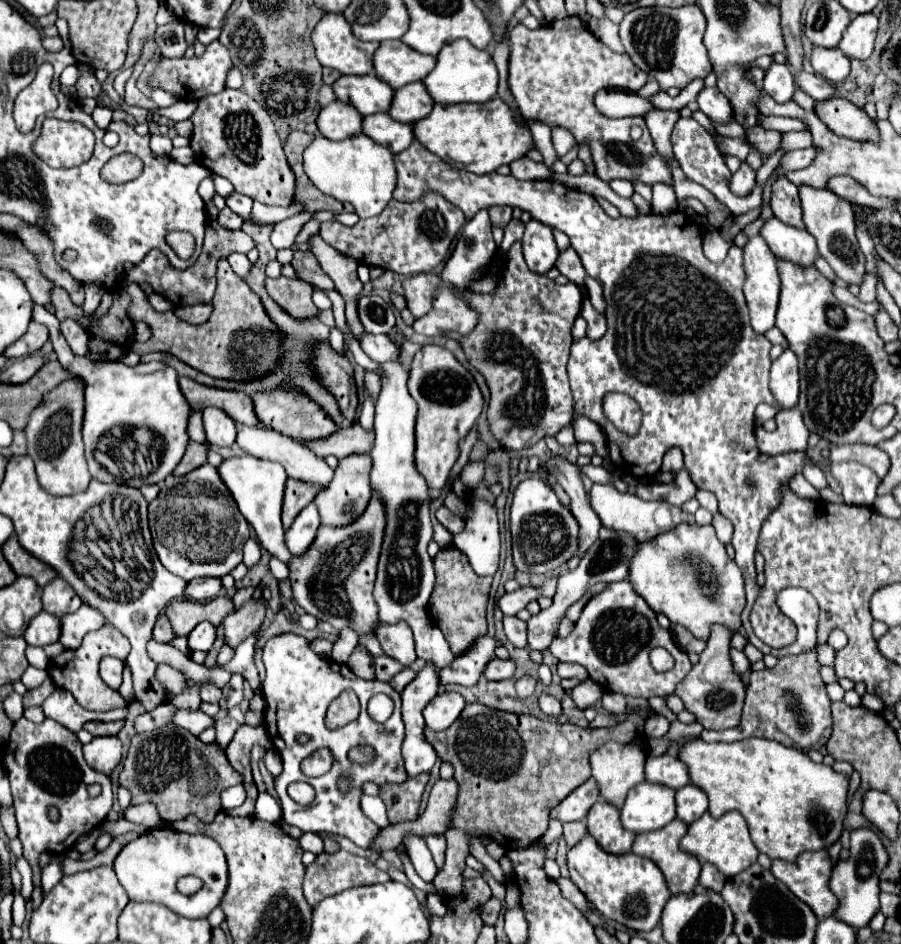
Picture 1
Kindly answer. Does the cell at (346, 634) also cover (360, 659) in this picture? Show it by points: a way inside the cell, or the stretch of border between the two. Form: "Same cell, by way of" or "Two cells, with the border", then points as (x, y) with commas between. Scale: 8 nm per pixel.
Two cells, with the border (347, 665), (348, 660), (352, 655), (352, 652), (357, 648), (358, 644)

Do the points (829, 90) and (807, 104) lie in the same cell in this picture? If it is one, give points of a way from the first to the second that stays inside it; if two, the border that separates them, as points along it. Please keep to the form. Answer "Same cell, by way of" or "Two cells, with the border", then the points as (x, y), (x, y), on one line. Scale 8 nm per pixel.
Two cells, with the border (797, 88), (804, 89), (804, 92), (807, 92), (810, 96), (812, 96), (812, 98), (814, 98), (814, 100), (817, 100), (817, 103)

